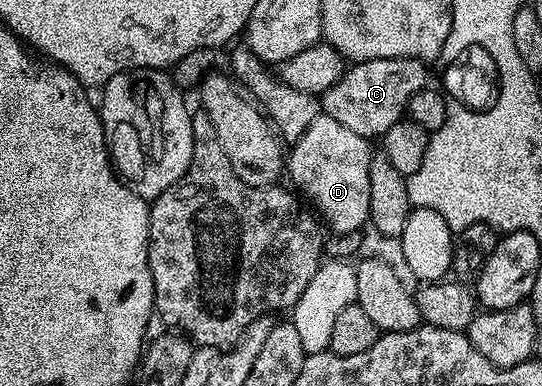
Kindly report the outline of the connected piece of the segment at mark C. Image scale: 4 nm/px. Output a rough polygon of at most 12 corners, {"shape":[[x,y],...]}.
{"shape":[[369,59],[320,97],[321,114],[377,140],[427,86],[420,59]]}

